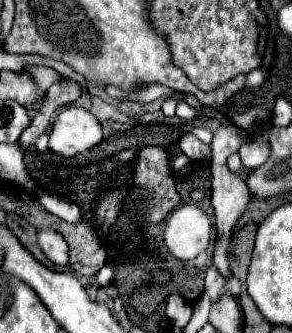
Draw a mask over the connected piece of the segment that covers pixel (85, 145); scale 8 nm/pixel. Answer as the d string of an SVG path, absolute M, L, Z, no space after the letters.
M69 106L53 122L49 150L61 156L75 156L91 150L103 140L101 122L87 110Z

